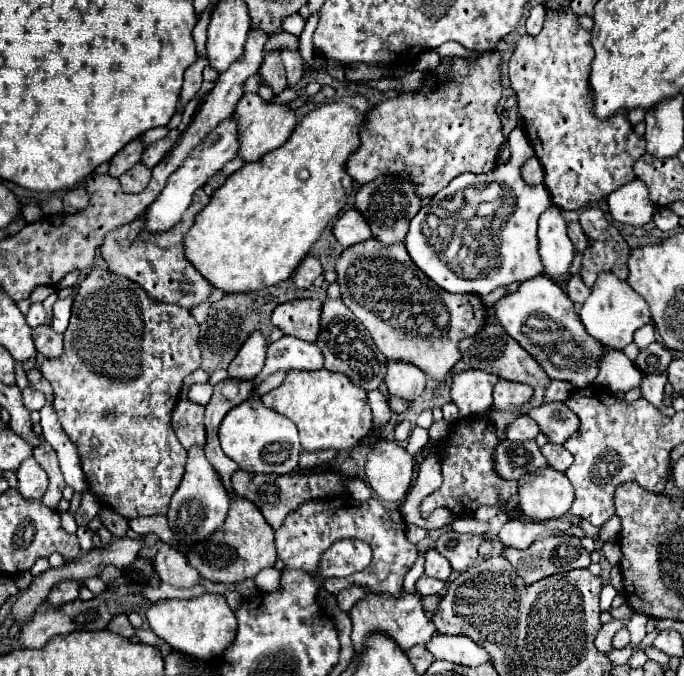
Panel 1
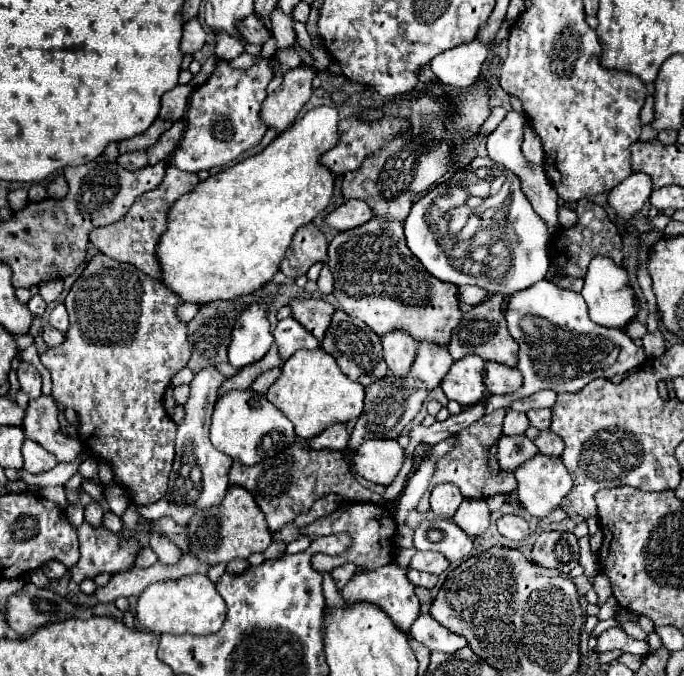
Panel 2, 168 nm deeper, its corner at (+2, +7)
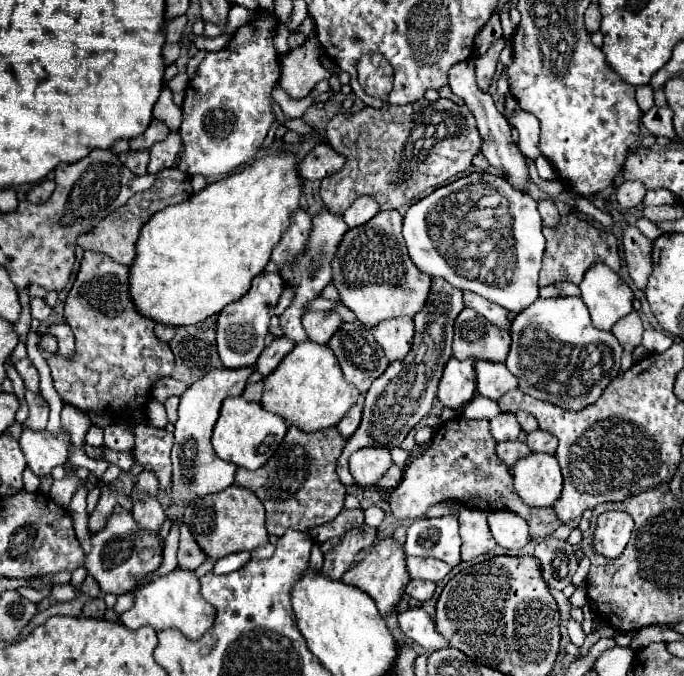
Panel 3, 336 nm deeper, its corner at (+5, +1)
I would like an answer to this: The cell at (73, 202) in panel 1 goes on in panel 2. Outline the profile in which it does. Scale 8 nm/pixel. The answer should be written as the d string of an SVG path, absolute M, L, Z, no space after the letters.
M58 174L52 182L50 182L50 186L48 186L48 198L62 198L64 194L66 194L66 180L64 180L64 176L62 174Z

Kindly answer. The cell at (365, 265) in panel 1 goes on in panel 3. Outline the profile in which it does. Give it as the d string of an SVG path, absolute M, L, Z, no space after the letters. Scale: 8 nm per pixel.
M397 210L379 212L367 224L359 228L347 230L343 242L339 242L339 250L335 252L335 262L331 262L333 270L333 286L339 292L341 302L357 316L357 320L365 328L373 328L387 318L415 318L415 314L425 306L431 292L431 276L417 270L411 262L403 236L401 236L401 220L403 216Z

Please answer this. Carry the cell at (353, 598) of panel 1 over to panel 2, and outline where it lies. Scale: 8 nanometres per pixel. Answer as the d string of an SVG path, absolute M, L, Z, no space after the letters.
M346 562L346 564L338 566L338 568L334 568L330 574L332 574L334 582L336 582L336 588L338 588L338 590L342 590L342 588L344 588L344 584L346 584L354 574L356 574L356 564Z

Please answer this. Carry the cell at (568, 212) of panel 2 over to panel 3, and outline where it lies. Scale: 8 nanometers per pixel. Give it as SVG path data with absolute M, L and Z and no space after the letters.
M541 200L537 208L539 208L539 214L541 214L541 218L543 218L543 226L553 228L553 226L557 226L557 224L559 224L561 216L559 216L557 206L555 206L551 200Z

